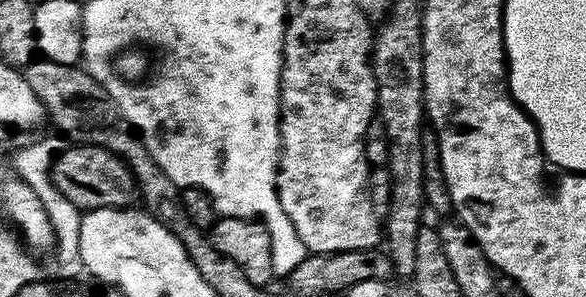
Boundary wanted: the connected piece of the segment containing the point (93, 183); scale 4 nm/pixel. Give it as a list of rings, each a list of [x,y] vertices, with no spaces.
[[[74,143],[73,148],[58,151],[51,165],[53,185],[62,196],[82,210],[90,208],[124,208],[135,200],[135,185],[129,167],[115,154],[99,146]]]

